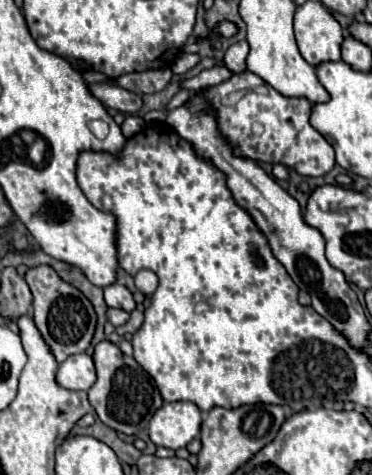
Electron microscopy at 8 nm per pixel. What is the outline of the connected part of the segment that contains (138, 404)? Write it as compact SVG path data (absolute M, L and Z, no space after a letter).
M100 341L94 345L94 365L96 365L96 383L88 391L88 399L96 409L102 423L116 429L124 435L136 435L140 429L146 429L154 411L162 407L162 397L154 379L134 361L134 357L124 355L118 345L110 341Z

